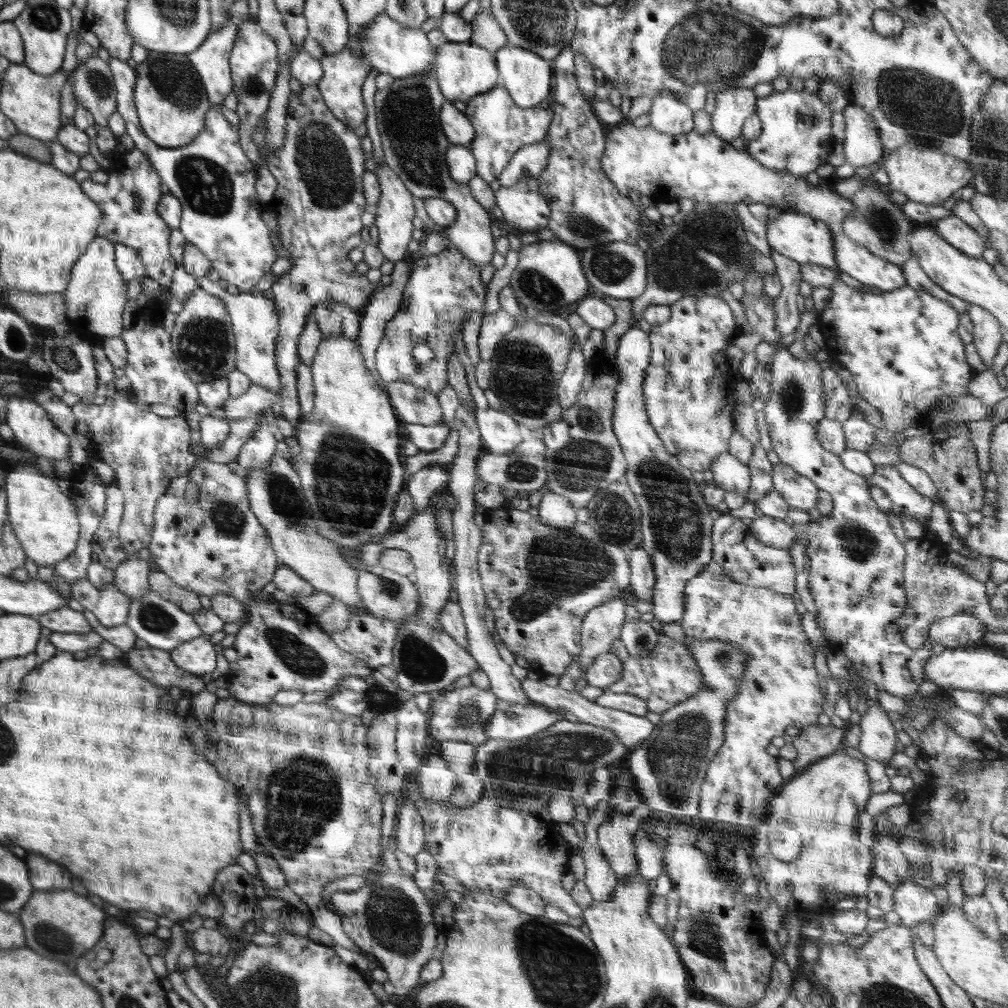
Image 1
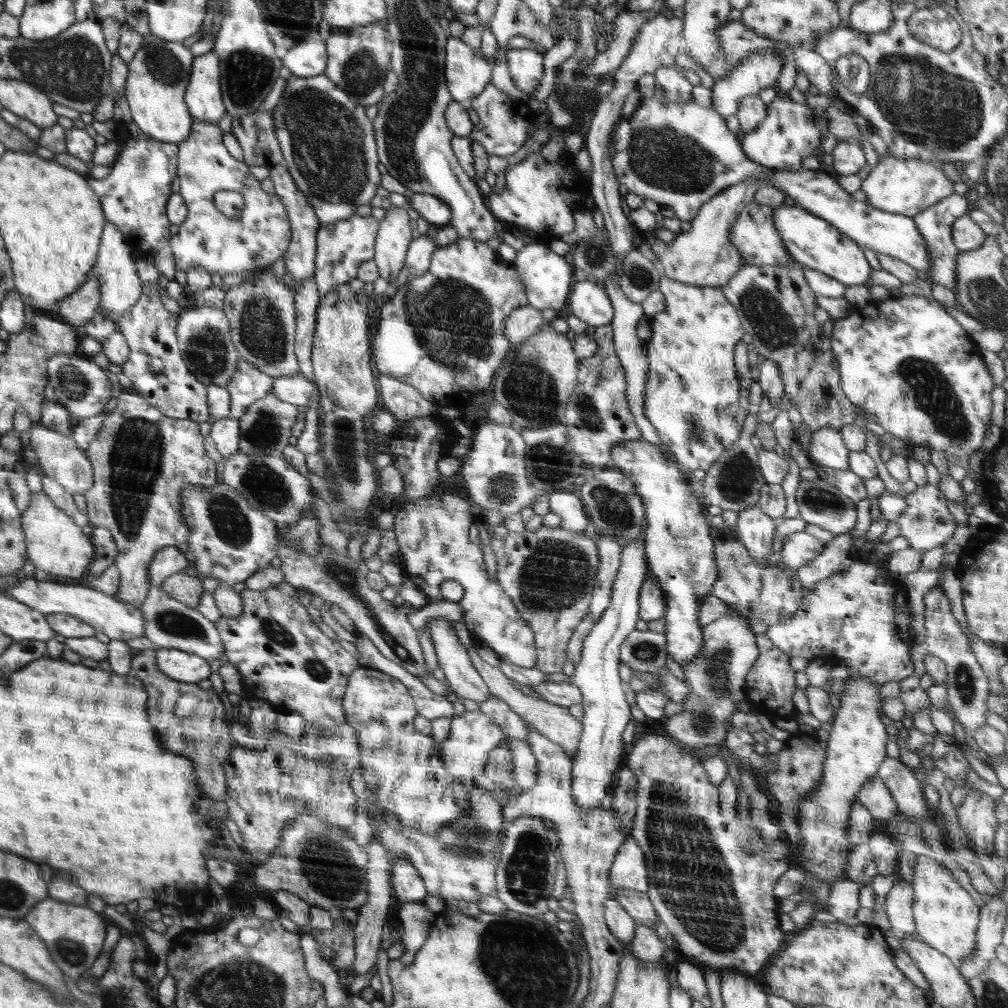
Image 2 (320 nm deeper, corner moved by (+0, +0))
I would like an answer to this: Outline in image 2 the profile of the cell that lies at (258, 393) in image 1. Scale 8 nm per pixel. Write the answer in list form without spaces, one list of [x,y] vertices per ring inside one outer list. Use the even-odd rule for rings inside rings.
[[[300,374],[290,377],[276,377],[272,382],[272,391],[270,394],[278,397],[282,402],[294,404],[298,407],[309,405],[311,398],[318,395],[317,386],[314,382],[306,380]]]

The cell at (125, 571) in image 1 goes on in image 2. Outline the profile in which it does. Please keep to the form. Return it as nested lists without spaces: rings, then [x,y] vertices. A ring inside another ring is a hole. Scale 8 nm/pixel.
[[[177,545],[164,547],[155,554],[150,564],[151,586],[161,584],[174,573],[182,573],[192,564],[191,559],[180,551]]]

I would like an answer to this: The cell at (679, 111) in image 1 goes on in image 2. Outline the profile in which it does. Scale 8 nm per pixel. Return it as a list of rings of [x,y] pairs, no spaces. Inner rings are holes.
[[[676,64],[671,67],[657,68],[653,73],[655,82],[662,86],[668,101],[688,102],[693,100],[693,86]]]

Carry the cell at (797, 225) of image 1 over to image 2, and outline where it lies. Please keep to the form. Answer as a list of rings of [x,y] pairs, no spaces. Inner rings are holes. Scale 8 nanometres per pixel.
[[[755,201],[745,204],[734,226],[731,228],[729,241],[741,252],[743,262],[746,265],[797,266],[785,249],[783,240],[776,230],[771,217],[772,213],[772,207],[757,204]]]

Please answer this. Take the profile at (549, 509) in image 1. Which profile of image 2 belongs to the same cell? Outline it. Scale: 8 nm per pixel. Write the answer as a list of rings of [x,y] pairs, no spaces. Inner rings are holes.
[[[576,490],[557,491],[547,496],[549,512],[560,515],[561,526],[572,532],[585,532],[591,529],[588,515]]]

